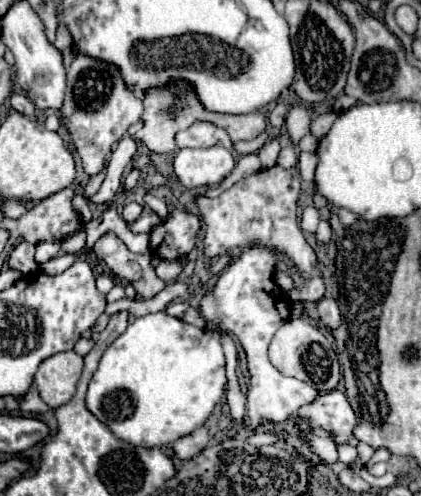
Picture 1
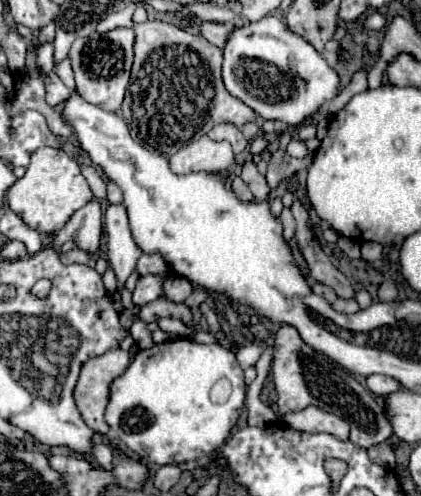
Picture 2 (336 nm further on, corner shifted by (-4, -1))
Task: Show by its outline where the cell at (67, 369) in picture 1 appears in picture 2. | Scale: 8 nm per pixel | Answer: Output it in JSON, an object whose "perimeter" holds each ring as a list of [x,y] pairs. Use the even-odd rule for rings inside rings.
{"perimeter":[[[123,349],[107,351],[101,357],[89,359],[79,375],[77,387],[75,387],[75,401],[83,415],[83,421],[99,431],[101,435],[107,435],[109,425],[105,423],[105,407],[109,401],[109,387],[115,377],[123,375],[127,365],[131,363],[131,353]]]}

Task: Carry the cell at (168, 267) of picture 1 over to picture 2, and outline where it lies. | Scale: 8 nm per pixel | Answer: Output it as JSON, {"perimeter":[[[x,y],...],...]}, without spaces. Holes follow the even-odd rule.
{"perimeter":[[[167,277],[163,283],[163,295],[173,303],[183,303],[193,291],[193,285],[183,277]]]}

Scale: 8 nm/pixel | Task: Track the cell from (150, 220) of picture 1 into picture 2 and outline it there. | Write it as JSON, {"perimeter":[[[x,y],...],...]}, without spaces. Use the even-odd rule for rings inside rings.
{"perimeter":[[[141,255],[137,261],[137,273],[139,275],[153,273],[153,275],[161,277],[161,281],[165,281],[165,277],[167,277],[165,271],[167,271],[167,265],[159,255]]]}

